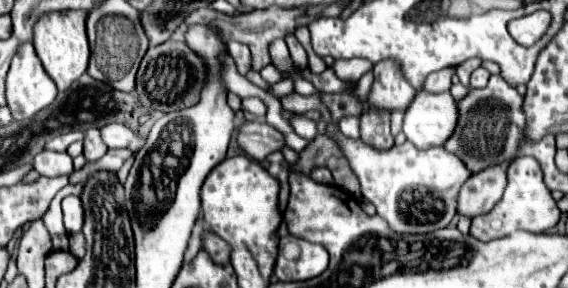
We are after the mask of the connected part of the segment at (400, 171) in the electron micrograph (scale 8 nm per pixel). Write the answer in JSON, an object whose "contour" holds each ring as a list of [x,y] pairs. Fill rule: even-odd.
{"contour":[[[292,92],[288,96],[282,96],[280,102],[284,110],[294,114],[304,114],[308,110],[320,112],[320,120],[326,122],[326,136],[330,136],[340,146],[352,172],[358,176],[362,196],[376,206],[376,214],[382,216],[394,232],[428,234],[450,224],[456,214],[458,188],[470,178],[470,170],[460,158],[446,152],[444,148],[420,150],[412,142],[392,146],[390,150],[376,150],[372,146],[366,146],[360,138],[346,138],[342,132],[338,132],[338,126],[334,124],[328,106],[322,102],[322,92],[314,96],[302,96]]]}

